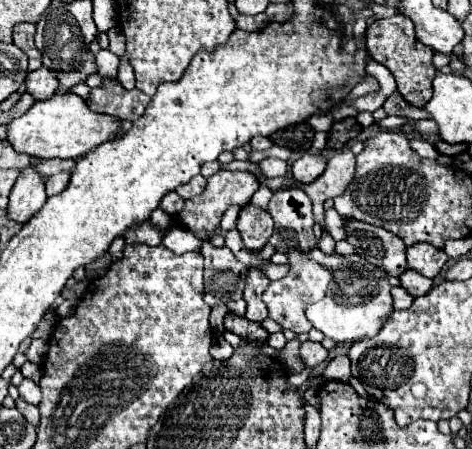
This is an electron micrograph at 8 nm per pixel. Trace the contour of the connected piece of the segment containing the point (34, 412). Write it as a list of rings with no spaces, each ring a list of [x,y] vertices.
[[[18,399],[18,401],[16,401],[16,409],[24,415],[24,419],[26,419],[32,427],[38,427],[38,423],[40,423],[40,413],[38,413],[38,407],[36,407],[36,405],[30,405],[30,403],[26,403],[24,399]]]

